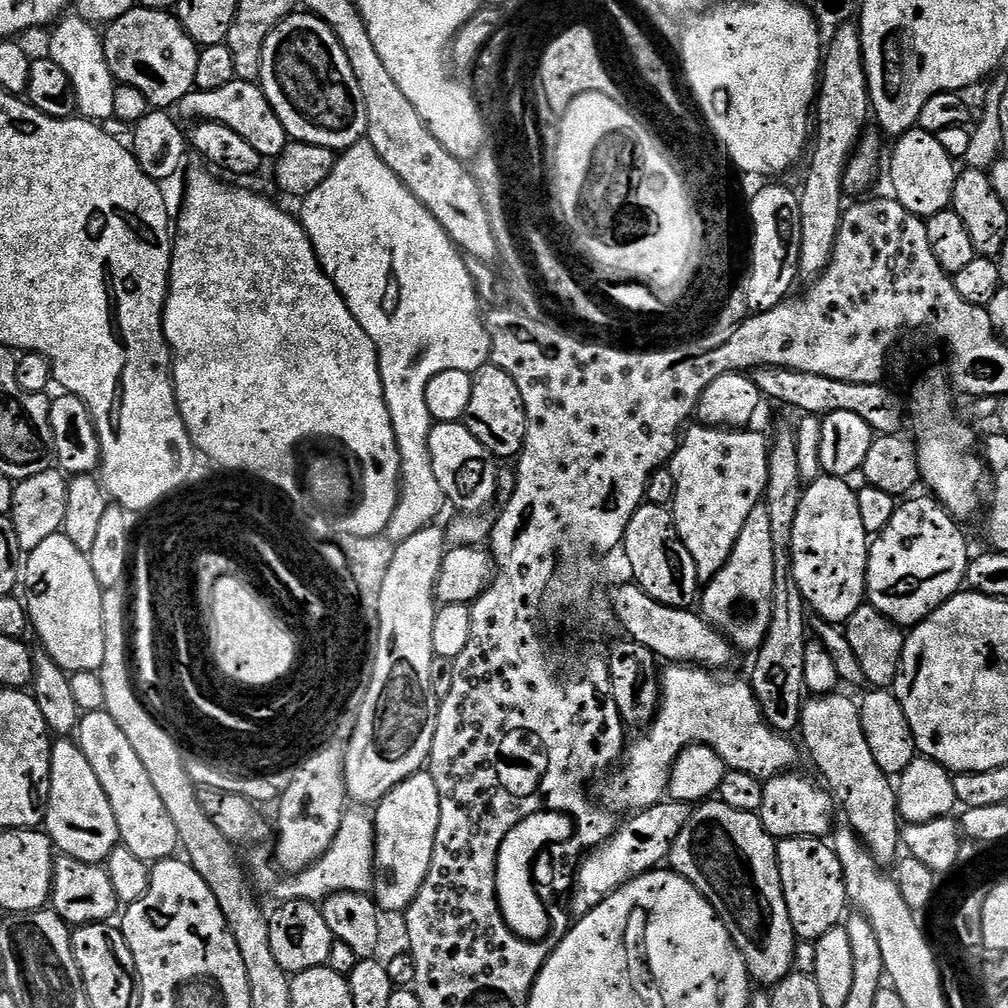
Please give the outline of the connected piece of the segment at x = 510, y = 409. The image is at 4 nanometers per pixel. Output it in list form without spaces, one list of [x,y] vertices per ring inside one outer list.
[[[491,362],[476,371],[472,378],[470,406],[466,406],[463,424],[470,434],[486,446],[486,450],[497,458],[515,457],[524,445],[526,434],[526,410],[522,406],[522,394],[518,394],[518,385],[506,370]]]

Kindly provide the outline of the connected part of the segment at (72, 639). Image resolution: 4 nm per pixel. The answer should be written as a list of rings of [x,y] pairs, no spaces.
[[[57,534],[46,538],[42,546],[27,553],[22,564],[22,599],[28,610],[28,623],[31,631],[36,631],[40,639],[39,647],[48,653],[54,662],[66,673],[76,672],[99,673],[105,653],[105,635],[102,624],[102,598],[105,589],[100,587],[98,578],[94,578],[94,570],[90,570],[85,549],[79,548],[70,537]]]

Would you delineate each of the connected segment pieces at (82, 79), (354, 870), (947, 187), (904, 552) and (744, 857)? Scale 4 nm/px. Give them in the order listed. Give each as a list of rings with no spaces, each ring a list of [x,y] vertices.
[[[68,14],[55,21],[51,31],[52,30],[52,37],[48,40],[47,55],[54,62],[58,62],[58,66],[62,66],[62,70],[66,70],[66,78],[70,80],[70,86],[76,95],[77,113],[79,113],[83,119],[93,122],[108,122],[104,120],[111,121],[114,117],[114,77],[110,70],[110,66],[106,62],[104,41],[101,33],[97,31],[92,24],[83,20],[77,14]]]
[[[345,811],[344,817],[340,822],[340,828],[337,830],[336,838],[330,847],[332,861],[329,864],[322,865],[321,868],[318,868],[319,866],[309,867],[303,874],[295,877],[296,888],[300,891],[297,893],[303,899],[315,901],[317,898],[323,897],[333,887],[331,884],[335,876],[335,891],[364,894],[371,889],[374,871],[374,820],[369,813],[368,816],[364,813],[367,811],[356,811],[360,812]]]
[[[917,126],[911,132],[899,137],[892,148],[892,165],[888,176],[892,179],[894,198],[910,214],[927,218],[939,212],[949,211],[958,175],[957,161],[943,149],[936,134],[925,132]]]
[[[928,494],[923,495],[917,500],[905,499],[897,507],[894,518],[890,518],[888,525],[871,541],[868,549],[867,603],[901,626],[921,624],[934,609],[965,587],[968,575],[970,551],[968,540],[960,529],[963,527],[955,516],[942,507],[939,500]]]
[[[709,798],[689,811],[686,826],[682,826],[682,834],[674,838],[674,846],[667,858],[671,871],[686,878],[686,882],[693,884],[702,898],[706,898],[706,902],[714,906],[718,918],[722,918],[738,950],[742,950],[744,959],[748,961],[748,971],[757,985],[779,984],[793,971],[792,963],[796,960],[798,937],[790,922],[790,910],[786,906],[782,890],[776,846],[777,841],[764,829],[757,813],[734,810],[734,806],[726,806],[719,798]]]

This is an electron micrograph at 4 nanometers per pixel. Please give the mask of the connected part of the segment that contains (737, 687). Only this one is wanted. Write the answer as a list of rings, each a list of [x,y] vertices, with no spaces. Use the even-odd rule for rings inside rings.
[[[673,663],[659,673],[660,682],[660,707],[656,710],[656,717],[647,725],[646,730],[639,733],[636,741],[627,745],[619,765],[620,773],[617,776],[609,775],[608,781],[601,790],[599,799],[603,807],[609,810],[621,810],[620,808],[632,808],[628,810],[643,810],[661,803],[665,799],[670,770],[678,754],[683,748],[689,748],[692,744],[707,744],[714,749],[725,765],[734,770],[742,770],[746,774],[754,774],[760,780],[771,780],[789,770],[795,769],[796,748],[788,741],[785,733],[777,732],[764,720],[762,710],[758,706],[756,696],[752,692],[752,685],[744,680],[719,680],[715,671]]]

